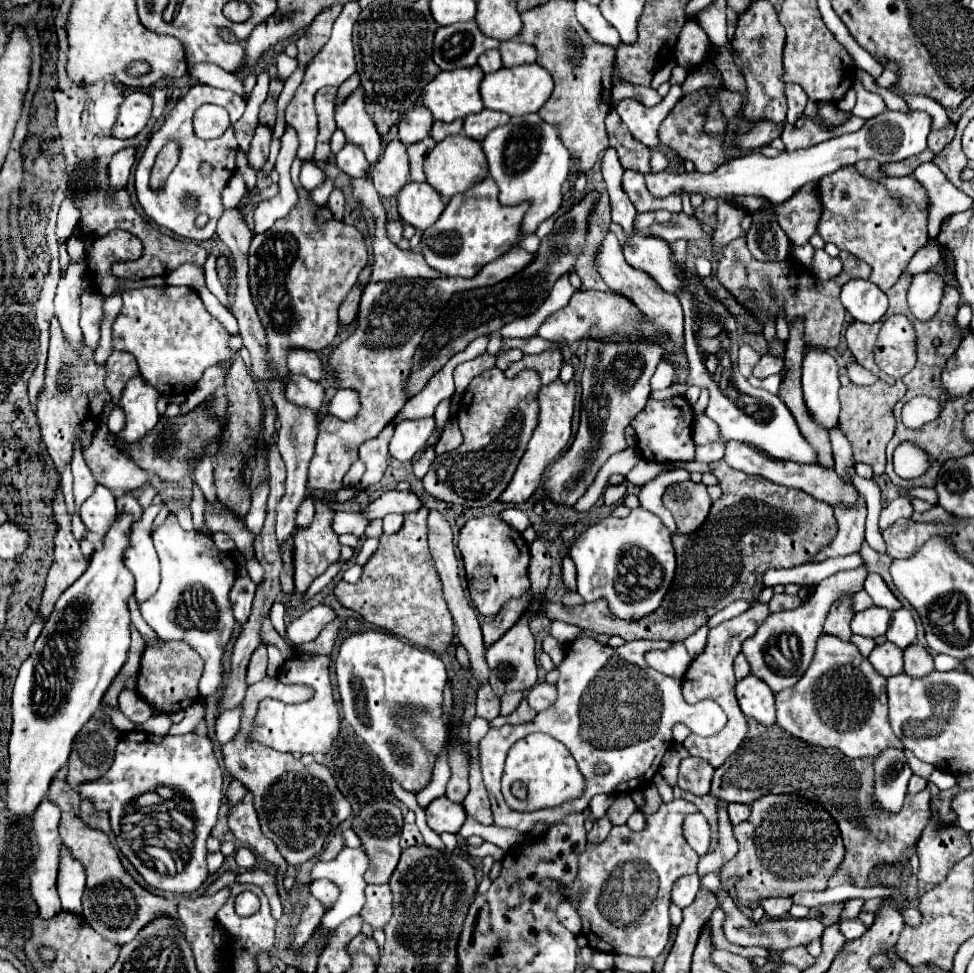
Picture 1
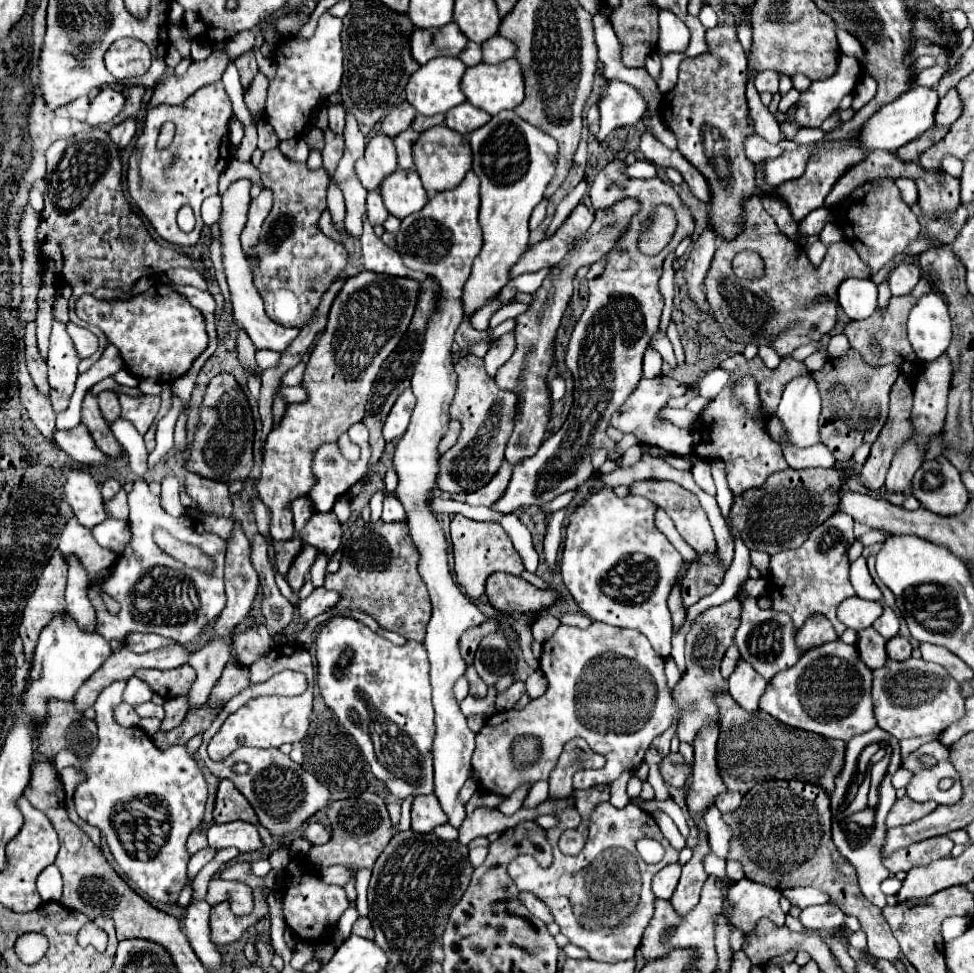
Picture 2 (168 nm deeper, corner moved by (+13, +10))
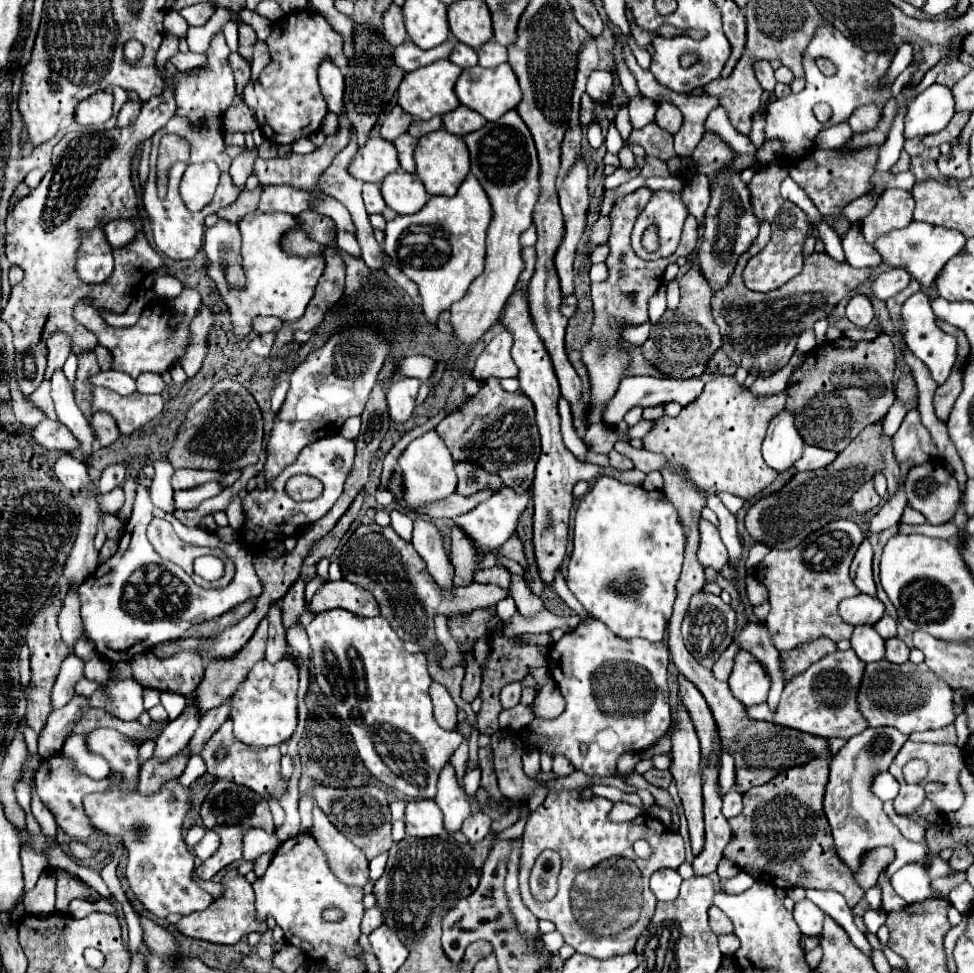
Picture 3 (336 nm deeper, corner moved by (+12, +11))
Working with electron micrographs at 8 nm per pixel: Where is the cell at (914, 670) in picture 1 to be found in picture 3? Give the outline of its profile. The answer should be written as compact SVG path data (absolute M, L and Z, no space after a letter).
M889 638L885 642L885 648L887 648L885 658L893 664L903 664L909 660L909 646L905 642L901 642L899 638Z

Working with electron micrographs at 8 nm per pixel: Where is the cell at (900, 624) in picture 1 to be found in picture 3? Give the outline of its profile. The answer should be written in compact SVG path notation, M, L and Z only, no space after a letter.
M891 616L881 618L873 628L875 628L875 630L881 634L881 638L885 638L885 640L897 636L897 622L895 622Z

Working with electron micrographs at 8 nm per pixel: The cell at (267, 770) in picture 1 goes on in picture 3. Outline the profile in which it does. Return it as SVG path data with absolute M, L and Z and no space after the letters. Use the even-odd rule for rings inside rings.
M231 718L209 738L209 742L205 742L203 750L201 750L201 758L207 764L207 772L211 776L215 776L217 780L231 780L235 784L243 784L249 786L251 790L255 790L255 794L261 794L263 798L271 796L271 798L279 798L285 790L287 790L287 782L281 776L281 752L279 748L251 748L245 746L241 742L233 740L233 726L231 726ZM217 746L227 746L229 748L229 756L223 762L217 762L213 758L213 752L217 750Z

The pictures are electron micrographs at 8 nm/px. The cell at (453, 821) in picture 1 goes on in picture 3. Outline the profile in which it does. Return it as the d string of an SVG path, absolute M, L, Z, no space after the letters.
M433 800L409 802L405 810L405 824L407 824L407 836L415 836L415 838L441 836L445 832L443 814Z

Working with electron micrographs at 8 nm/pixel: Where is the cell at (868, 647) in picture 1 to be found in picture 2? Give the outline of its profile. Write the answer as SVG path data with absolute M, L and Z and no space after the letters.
M838 511L826 523L816 527L802 543L802 547L770 557L770 575L766 591L772 601L772 609L788 613L796 631L800 631L804 621L816 613L826 615L834 623L838 635L846 631L846 625L840 625L840 621L836 619L836 607L844 599L854 595L854 589L850 585L847 553L852 541L852 517Z

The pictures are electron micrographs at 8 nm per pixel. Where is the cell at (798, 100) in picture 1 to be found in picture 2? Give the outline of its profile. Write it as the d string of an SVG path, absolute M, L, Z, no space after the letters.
M762 71L754 79L754 87L758 93L778 93L778 73L776 71Z

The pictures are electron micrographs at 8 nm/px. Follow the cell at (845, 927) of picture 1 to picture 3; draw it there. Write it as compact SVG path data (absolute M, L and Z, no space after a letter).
M801 900L795 904L795 910L793 910L793 916L795 916L795 922L799 924L801 932L807 934L807 936L813 936L813 934L819 934L823 930L823 922L825 922L825 912L809 902L809 900Z

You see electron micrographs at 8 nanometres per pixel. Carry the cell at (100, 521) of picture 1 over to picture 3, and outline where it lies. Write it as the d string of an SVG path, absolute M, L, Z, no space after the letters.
M63 456L55 462L55 476L73 494L77 494L81 488L91 484L91 476L89 476L87 466L83 462L79 462L77 458L73 458L73 456Z

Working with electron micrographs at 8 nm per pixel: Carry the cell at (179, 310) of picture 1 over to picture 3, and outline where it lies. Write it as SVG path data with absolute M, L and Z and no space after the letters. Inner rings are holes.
M185 288L183 294L179 294L177 298L169 298L163 304L157 306L149 306L143 310L141 318L137 320L135 326L129 328L113 328L107 322L103 322L103 318L99 316L99 312L93 306L87 306L85 302L79 302L79 306L75 306L75 320L79 324L83 324L85 328L89 328L101 346L109 348L113 354L113 370L121 370L127 372L131 378L137 378L143 372L157 372L163 374L165 370L171 370L171 366L187 352L187 346L191 346L191 320L195 318L195 314L199 314L201 310L201 298L197 294L197 290ZM181 316L179 324L173 326L171 320Z

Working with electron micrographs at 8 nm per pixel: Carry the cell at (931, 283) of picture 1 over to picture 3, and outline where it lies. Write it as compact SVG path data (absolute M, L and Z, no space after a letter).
M891 268L887 272L881 272L873 282L873 294L881 300L887 300L889 296L899 294L899 290L905 290L911 276L903 268Z

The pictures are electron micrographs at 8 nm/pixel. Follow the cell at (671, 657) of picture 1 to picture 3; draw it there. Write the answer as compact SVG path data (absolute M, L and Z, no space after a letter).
M601 476L575 512L567 586L587 614L605 622L615 636L661 642L673 610L683 550L679 516L661 490L647 492Z

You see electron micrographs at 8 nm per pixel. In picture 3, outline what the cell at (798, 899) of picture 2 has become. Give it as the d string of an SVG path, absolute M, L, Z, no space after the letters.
M807 890L807 898L811 902L815 902L819 908L823 908L825 914L829 914L839 926L843 926L845 932L849 934L851 942L855 942L855 946L859 946L859 950L863 950L863 954L867 954L867 956L873 954L873 948L871 948L867 936L855 926L853 916L851 916L851 908L845 904L845 898L839 892Z

